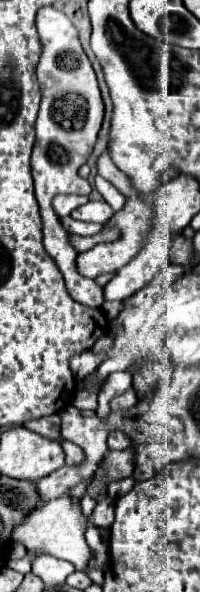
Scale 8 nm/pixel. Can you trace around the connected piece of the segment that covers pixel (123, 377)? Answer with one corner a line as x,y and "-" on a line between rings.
129,371
111,373
109,379
107,379
107,383
105,383
105,387
103,387
103,391
99,393
99,409
97,409
97,413
101,417
105,417
109,413
109,401
111,401
111,397
123,393
129,387
131,387
131,373

